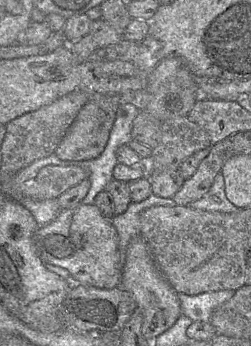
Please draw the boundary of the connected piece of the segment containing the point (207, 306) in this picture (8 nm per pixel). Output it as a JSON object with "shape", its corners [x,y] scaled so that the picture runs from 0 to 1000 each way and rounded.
{"shape":[[[876,838],[757,855],[709,850],[725,910],[769,931],[837,931],[857,893],[908,870],[936,850],[932,838]]]}

